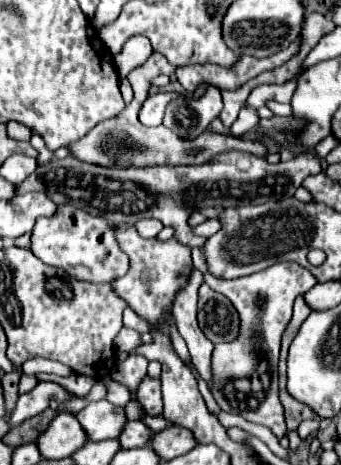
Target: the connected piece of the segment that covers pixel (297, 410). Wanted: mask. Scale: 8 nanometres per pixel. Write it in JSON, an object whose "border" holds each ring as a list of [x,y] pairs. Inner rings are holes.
{"border":[[[279,377],[279,395],[281,395],[283,407],[285,407],[285,417],[287,417],[287,429],[289,431],[297,429],[303,419],[319,421],[319,415],[315,415],[315,411],[311,407],[307,407],[305,403],[299,403],[297,399],[293,401],[287,393],[289,393],[287,391],[287,377]]]}

